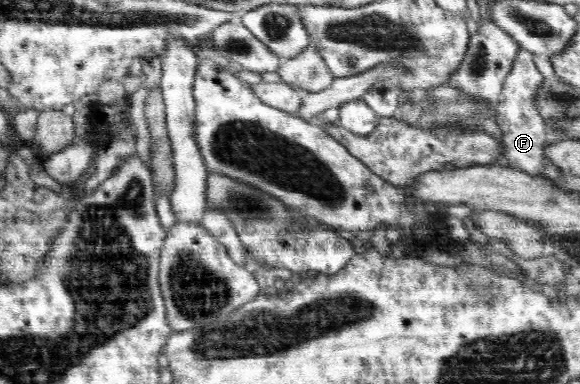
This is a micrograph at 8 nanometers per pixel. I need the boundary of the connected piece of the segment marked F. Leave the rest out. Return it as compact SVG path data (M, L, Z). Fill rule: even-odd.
M520 48L513 66L504 79L502 100L496 105L496 122L502 129L501 158L506 167L522 170L530 175L542 175L542 158L545 156L546 125L536 108L536 94L540 90L543 77L536 69L534 53Z

